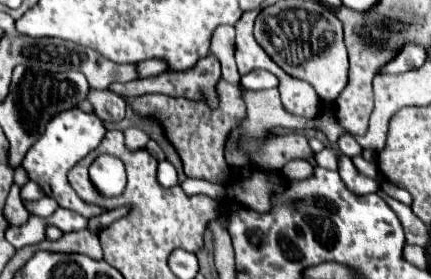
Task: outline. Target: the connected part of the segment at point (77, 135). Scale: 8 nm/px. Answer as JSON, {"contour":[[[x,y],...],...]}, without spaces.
{"contour":[[[69,109],[65,113],[57,113],[57,117],[53,117],[53,121],[49,121],[49,125],[45,125],[45,131],[41,133],[37,143],[27,151],[27,155],[23,159],[23,167],[29,175],[29,179],[35,181],[47,197],[55,199],[59,203],[59,207],[71,209],[71,211],[87,217],[87,219],[105,213],[107,211],[105,207],[97,207],[97,205],[83,201],[71,189],[71,185],[67,181],[67,171],[77,161],[81,161],[89,151],[93,151],[101,143],[105,133],[107,133],[107,129],[105,129],[103,121],[93,113],[83,113],[81,109]]]}

